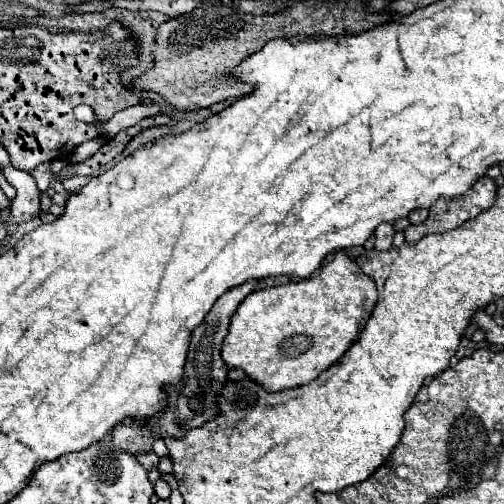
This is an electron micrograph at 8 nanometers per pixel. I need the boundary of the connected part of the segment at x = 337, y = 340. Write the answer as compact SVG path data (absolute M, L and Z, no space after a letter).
M344 250L336 252L332 262L320 268L308 280L288 282L280 286L266 286L252 292L232 316L230 332L222 346L222 360L228 366L242 368L252 380L260 382L268 392L280 392L312 382L318 374L328 370L342 354L352 346L358 334L364 330L374 306L376 306L376 284L360 270Z

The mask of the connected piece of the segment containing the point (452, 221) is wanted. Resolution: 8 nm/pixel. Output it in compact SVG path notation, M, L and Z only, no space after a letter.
M482 176L468 192L464 192L464 196L458 196L456 200L438 200L436 204L432 204L428 218L420 226L410 224L404 230L406 242L416 242L424 234L432 232L454 230L468 218L488 210L494 204L494 200L496 200L496 184L490 176Z

